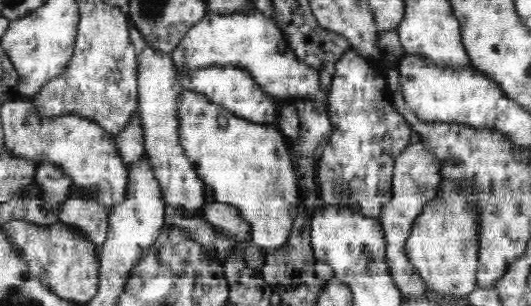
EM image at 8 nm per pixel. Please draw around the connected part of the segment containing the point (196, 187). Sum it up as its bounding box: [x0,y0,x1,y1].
[137,47,204,218]

